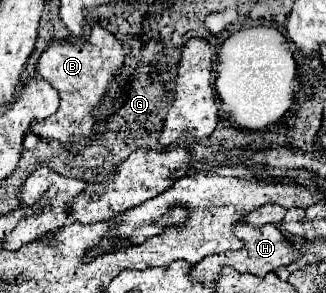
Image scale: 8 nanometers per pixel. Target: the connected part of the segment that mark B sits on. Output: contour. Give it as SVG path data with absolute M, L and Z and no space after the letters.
M91 24L91 34L81 46L65 40L51 42L39 56L37 72L53 88L59 90L61 106L53 116L45 120L35 120L31 124L33 134L37 134L41 140L59 140L59 142L71 142L73 136L75 138L89 136L93 132L91 110L101 100L101 96L107 90L107 82L115 78L121 66L123 66L123 46L111 32L107 32L99 24Z

